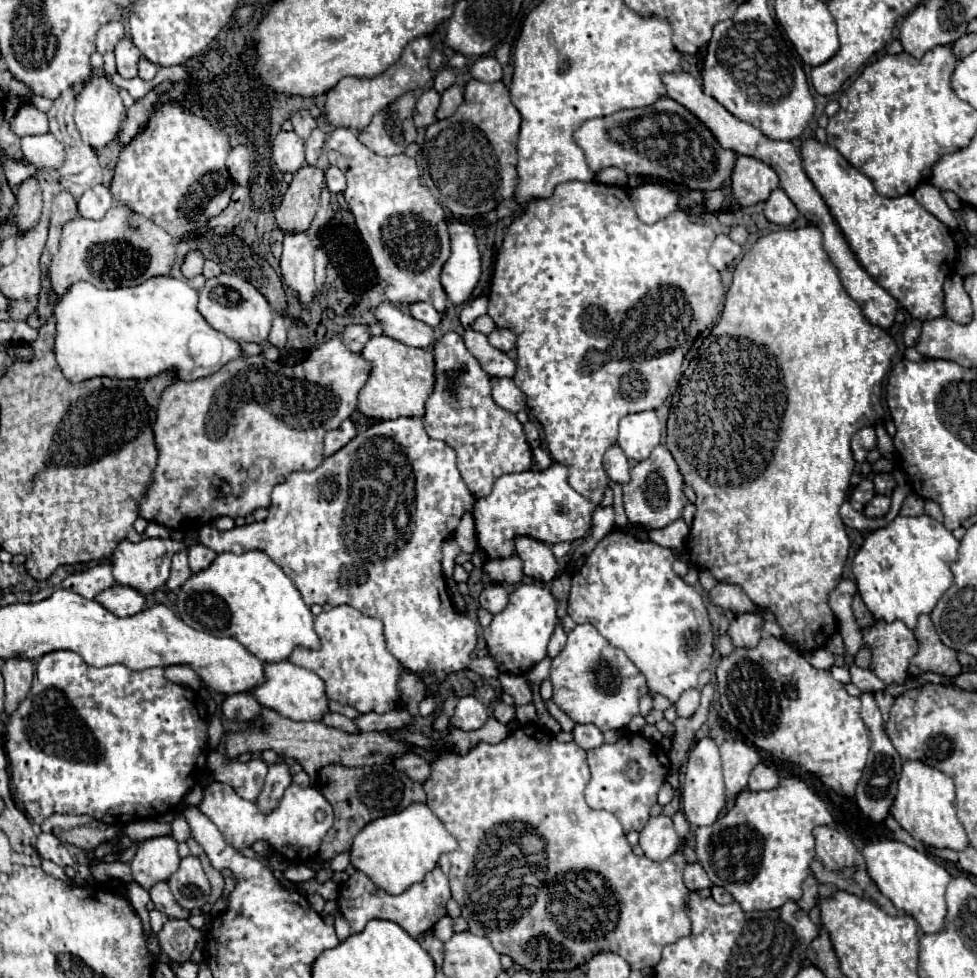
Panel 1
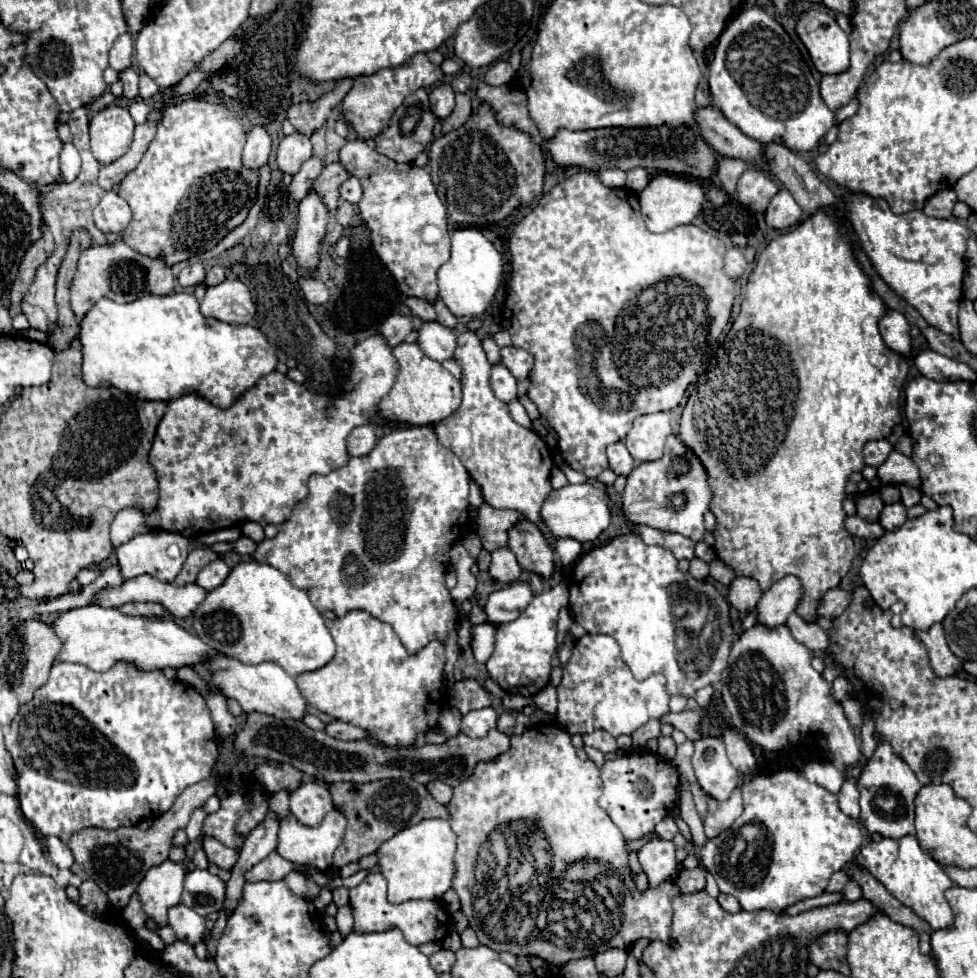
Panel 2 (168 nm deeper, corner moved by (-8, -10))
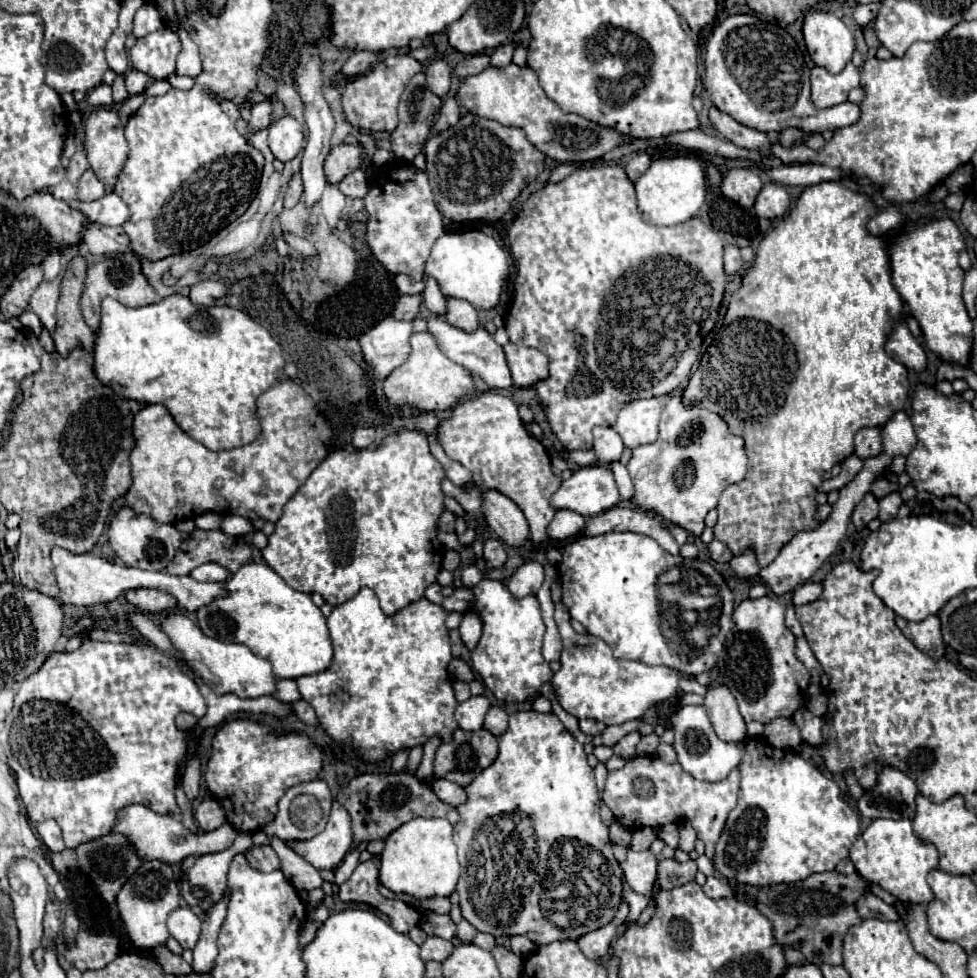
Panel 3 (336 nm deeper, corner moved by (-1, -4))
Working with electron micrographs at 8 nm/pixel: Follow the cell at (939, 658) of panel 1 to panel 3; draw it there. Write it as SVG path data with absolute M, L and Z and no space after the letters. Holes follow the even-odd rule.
M929 616L921 622L905 622L903 618L897 618L899 630L925 654L939 660L945 654L945 644L941 638L941 622L937 616Z

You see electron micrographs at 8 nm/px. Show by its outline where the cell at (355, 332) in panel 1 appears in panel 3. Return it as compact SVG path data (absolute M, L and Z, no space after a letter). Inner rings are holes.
M401 296L401 300L397 302L395 310L391 312L391 316L409 322L409 320L413 320L417 316L421 302L423 302L421 296Z

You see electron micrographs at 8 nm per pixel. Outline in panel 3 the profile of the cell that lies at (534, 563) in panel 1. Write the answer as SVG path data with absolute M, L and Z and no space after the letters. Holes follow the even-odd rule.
M495 490L485 492L483 512L487 526L495 534L499 534L499 540L503 540L507 546L521 548L529 540L529 524L521 508L501 492Z

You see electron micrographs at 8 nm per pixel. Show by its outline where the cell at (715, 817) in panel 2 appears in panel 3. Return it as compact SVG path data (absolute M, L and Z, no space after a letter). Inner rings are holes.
M657 756L631 758L623 768L607 774L603 802L615 814L617 822L631 830L637 830L641 826L659 828L667 822L689 820L697 832L697 838L705 842L705 854L713 858L715 842L719 840L727 814L737 804L739 778L739 770L733 770L721 782L701 782L687 774L679 764L665 764Z

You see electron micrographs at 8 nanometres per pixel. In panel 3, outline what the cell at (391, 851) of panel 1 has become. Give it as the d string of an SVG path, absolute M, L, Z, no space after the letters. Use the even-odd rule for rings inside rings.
M413 818L411 822L399 826L399 830L387 836L381 852L381 884L395 894L405 892L415 898L449 896L459 880L457 848L451 834L453 826L445 818Z

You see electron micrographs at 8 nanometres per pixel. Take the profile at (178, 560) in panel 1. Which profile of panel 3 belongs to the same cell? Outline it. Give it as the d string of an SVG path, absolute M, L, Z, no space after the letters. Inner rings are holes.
M195 530L181 542L179 552L169 562L169 574L189 574L193 568L205 562L217 562L229 572L251 560L251 546L243 538L225 536L221 530Z

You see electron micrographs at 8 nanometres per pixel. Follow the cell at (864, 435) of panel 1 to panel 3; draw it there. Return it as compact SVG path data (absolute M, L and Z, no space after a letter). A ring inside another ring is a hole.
M863 428L855 436L855 454L861 460L875 458L883 452L883 442L881 442L881 432L879 428Z

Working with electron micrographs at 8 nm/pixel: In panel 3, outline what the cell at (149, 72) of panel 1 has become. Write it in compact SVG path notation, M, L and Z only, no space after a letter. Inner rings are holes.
M129 70L125 74L125 86L127 86L127 92L133 96L133 94L143 94L145 88L149 84L149 76L143 74L141 70Z

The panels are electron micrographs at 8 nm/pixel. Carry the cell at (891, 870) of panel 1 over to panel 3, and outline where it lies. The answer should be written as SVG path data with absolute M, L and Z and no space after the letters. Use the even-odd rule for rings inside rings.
M873 820L851 846L849 858L857 874L861 874L865 880L877 882L899 900L927 906L935 898L927 884L927 874L937 868L939 852L931 844L919 844L919 840L913 836L911 820Z

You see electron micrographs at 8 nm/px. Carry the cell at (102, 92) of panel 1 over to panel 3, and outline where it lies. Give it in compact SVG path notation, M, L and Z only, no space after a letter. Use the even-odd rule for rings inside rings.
M97 108L91 112L85 124L85 150L95 174L113 188L129 152L125 124L115 110Z

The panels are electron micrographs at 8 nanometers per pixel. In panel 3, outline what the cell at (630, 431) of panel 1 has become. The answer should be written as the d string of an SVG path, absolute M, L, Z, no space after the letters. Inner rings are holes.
M659 398L649 400L635 400L619 412L615 422L615 430L621 436L627 448L637 448L643 444L651 444L657 440L657 426L661 416L663 404Z

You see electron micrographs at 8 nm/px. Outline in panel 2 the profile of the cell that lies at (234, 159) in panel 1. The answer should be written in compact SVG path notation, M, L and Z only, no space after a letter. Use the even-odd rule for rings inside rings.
M254 126L248 132L248 142L244 146L244 154L242 154L244 164L248 168L264 166L268 162L268 156L270 156L270 146L272 146L272 140L268 134L268 128L266 126Z

